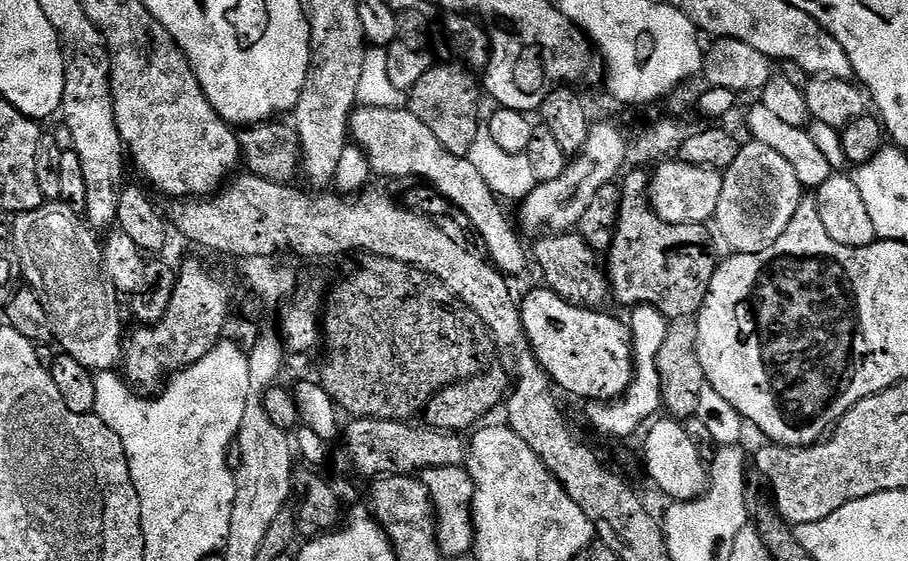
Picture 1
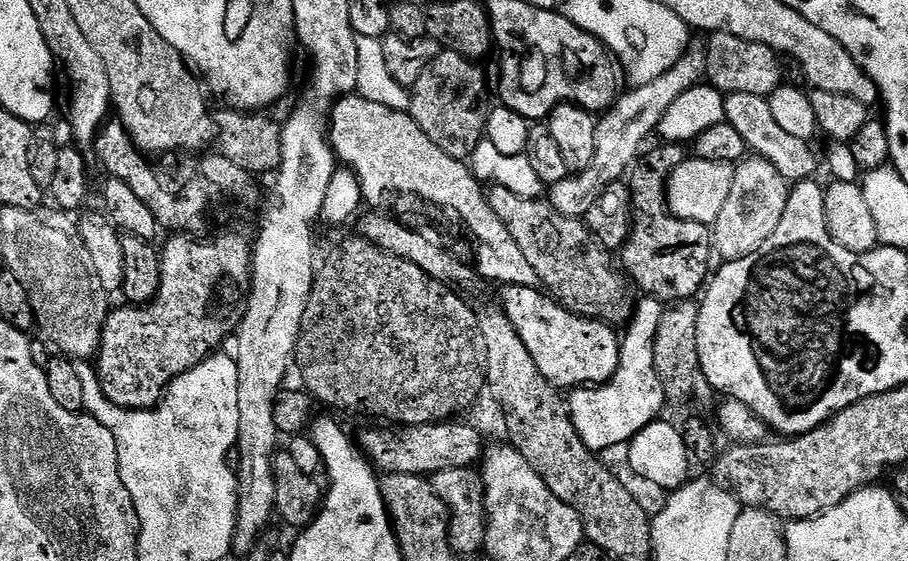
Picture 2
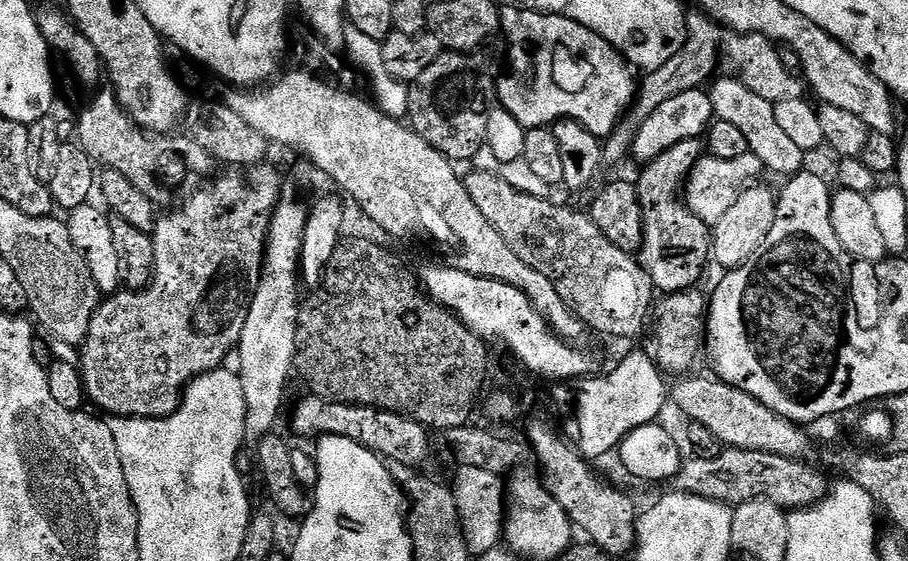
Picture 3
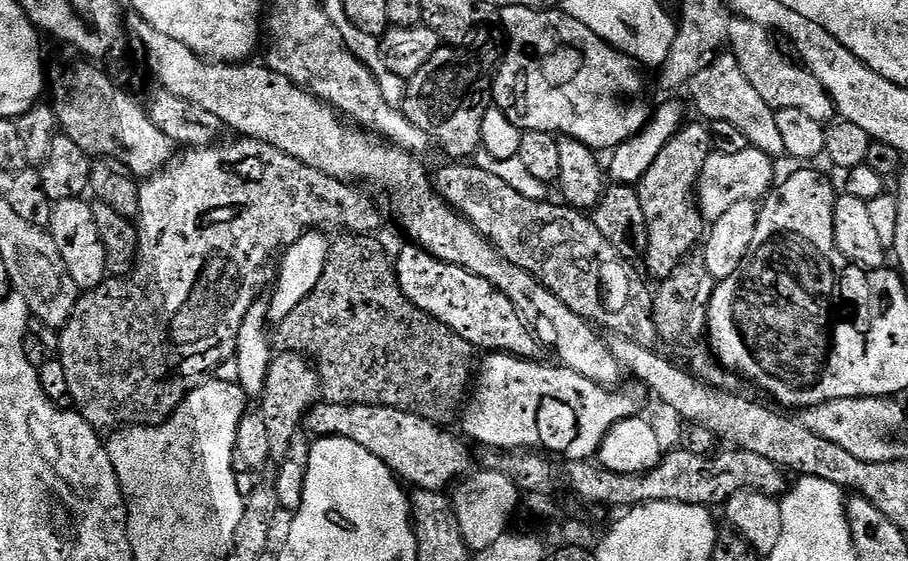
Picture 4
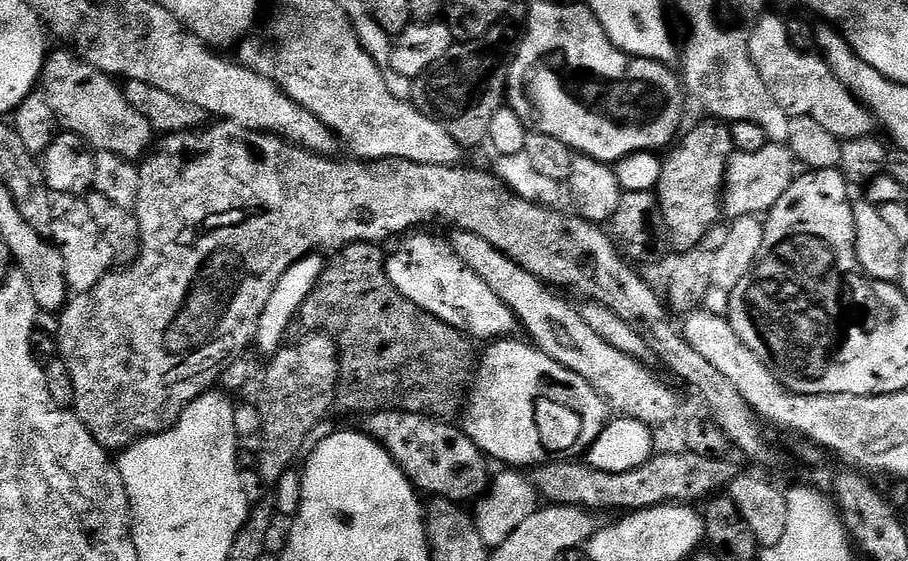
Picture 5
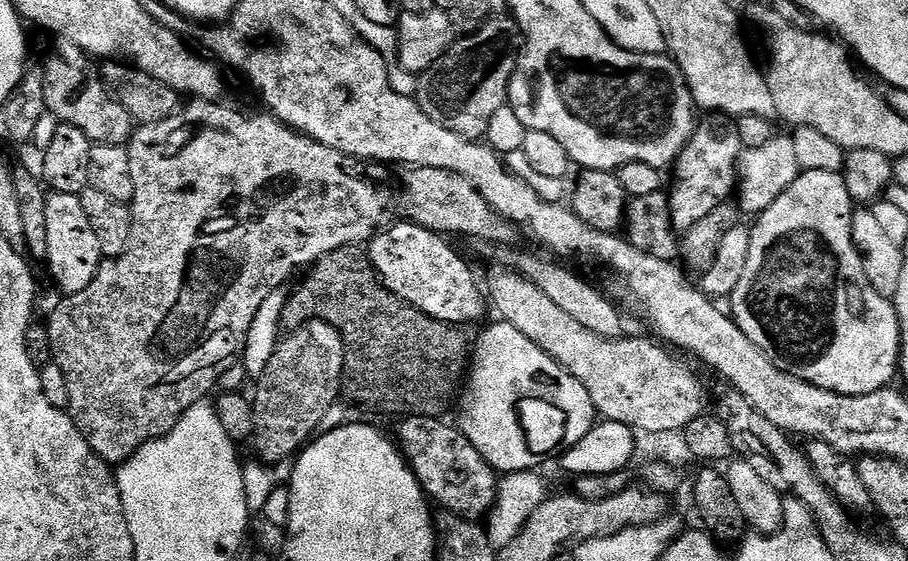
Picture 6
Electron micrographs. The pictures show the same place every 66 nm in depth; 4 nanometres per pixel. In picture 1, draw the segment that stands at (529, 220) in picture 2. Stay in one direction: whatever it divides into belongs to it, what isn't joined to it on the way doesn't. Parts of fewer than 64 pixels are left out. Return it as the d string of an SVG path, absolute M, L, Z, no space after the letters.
M556 232L538 239L540 240L532 249L532 258L542 272L545 287L580 308L603 309L604 298L610 294L610 285L605 273L596 270L597 253L574 232Z

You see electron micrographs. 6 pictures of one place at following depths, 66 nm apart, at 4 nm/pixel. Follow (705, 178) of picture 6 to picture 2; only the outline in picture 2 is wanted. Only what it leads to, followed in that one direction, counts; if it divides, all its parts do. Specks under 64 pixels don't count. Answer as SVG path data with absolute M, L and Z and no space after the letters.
M665 143L653 152L645 151L632 164L626 183L632 192L632 233L622 245L624 251L623 271L627 279L641 288L644 296L654 296L661 302L679 302L693 299L696 291L705 287L710 276L708 263L714 260L714 236L709 225L678 218L668 209L668 175L686 158L686 152L679 143Z

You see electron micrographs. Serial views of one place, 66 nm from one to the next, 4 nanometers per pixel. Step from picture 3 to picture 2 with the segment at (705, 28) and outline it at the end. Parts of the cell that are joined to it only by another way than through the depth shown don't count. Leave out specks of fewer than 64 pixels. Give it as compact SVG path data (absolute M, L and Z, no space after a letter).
M703 41L692 43L685 49L681 59L666 74L650 83L637 85L632 91L621 93L616 102L596 122L594 160L577 174L569 175L562 182L551 185L548 202L558 212L568 217L583 219L606 186L621 180L631 169L643 149L644 140L657 131L664 114L684 92L705 79L707 56Z

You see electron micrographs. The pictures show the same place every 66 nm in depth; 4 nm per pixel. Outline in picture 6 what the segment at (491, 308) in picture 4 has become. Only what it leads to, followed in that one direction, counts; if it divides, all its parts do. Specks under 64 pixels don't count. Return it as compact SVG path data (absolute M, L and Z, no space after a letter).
M397 222L391 228L383 229L379 234L372 237L370 243L366 248L366 255L372 262L373 268L376 269L376 275L380 277L384 287L391 290L391 292L398 298L402 298L408 304L414 305L419 312L425 312L428 316L432 316L436 320L441 320L443 324L454 324L457 326L465 326L471 320L480 320L484 316L484 300L486 304L486 296L480 293L480 284L476 281L476 276L472 273L472 268L447 244L445 237L439 232L431 232L428 228L423 228L421 224L414 224L411 222Z

